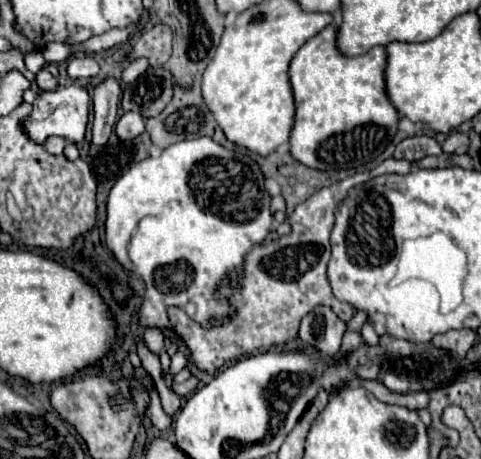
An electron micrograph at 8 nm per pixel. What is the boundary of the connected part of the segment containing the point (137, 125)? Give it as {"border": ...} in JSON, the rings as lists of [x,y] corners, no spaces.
{"border":[[[128,111],[128,113],[124,113],[124,115],[120,117],[120,121],[116,123],[116,129],[114,129],[114,131],[116,131],[118,139],[130,141],[130,139],[138,137],[138,135],[144,131],[144,119],[142,119],[142,115],[136,113],[136,111]]]}

